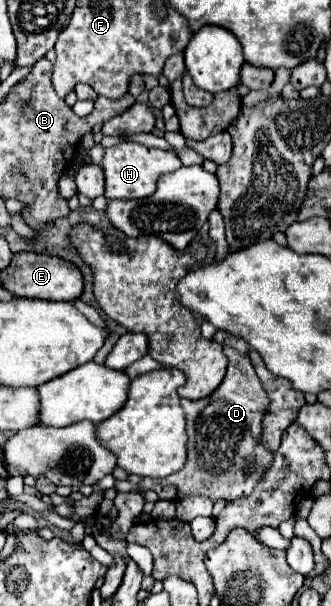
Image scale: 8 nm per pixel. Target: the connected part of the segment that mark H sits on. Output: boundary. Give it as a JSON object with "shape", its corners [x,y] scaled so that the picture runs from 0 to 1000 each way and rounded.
{"shape":[[[363,234],[338,244],[314,248],[308,261],[308,281],[320,290],[320,327],[363,327],[363,330],[393,330],[393,327],[441,327],[471,314],[471,300],[489,287],[526,284],[550,274],[538,264],[532,251],[520,248],[483,248],[483,244],[441,244],[411,234]]]}

